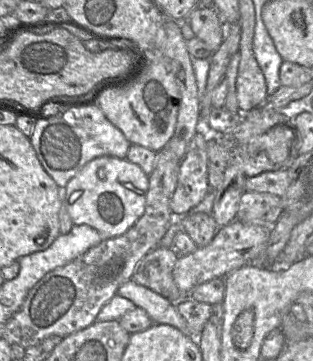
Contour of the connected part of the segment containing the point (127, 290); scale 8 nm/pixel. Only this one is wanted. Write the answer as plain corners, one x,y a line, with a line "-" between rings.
131,279
119,286
116,293
132,301
136,307
144,309
153,323
171,325
192,337
186,320
176,308
176,303

